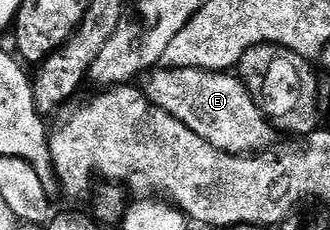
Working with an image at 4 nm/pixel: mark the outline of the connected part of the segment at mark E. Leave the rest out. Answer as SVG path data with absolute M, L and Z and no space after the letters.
M160 66L143 77L142 91L151 104L166 110L166 114L194 130L198 138L232 156L266 152L277 143L276 132L272 129L275 127L252 101L248 87L243 80L228 72Z

